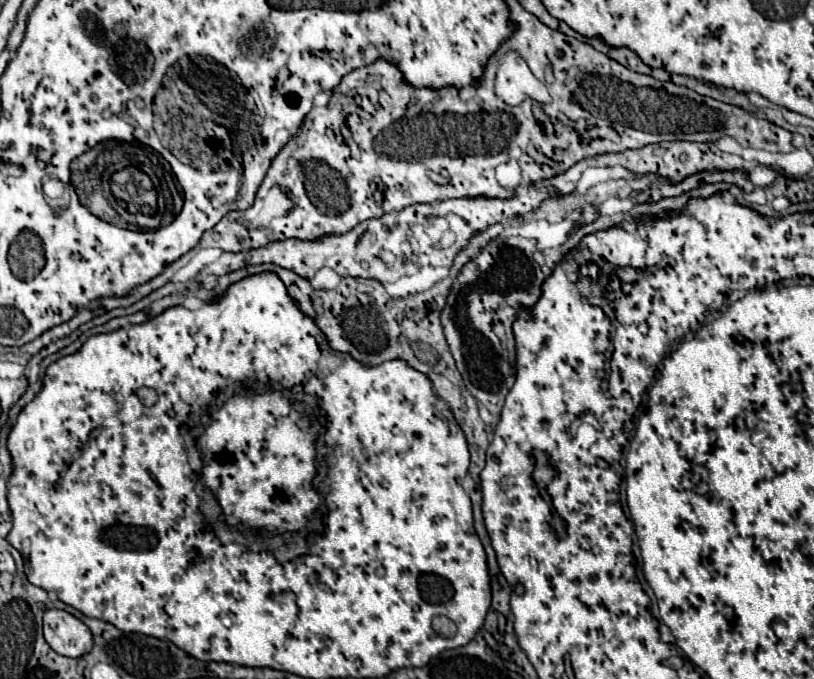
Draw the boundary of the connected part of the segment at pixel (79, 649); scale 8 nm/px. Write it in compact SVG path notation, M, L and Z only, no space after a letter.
M47 610L43 616L43 634L47 644L61 656L79 658L93 648L91 630L65 610Z

